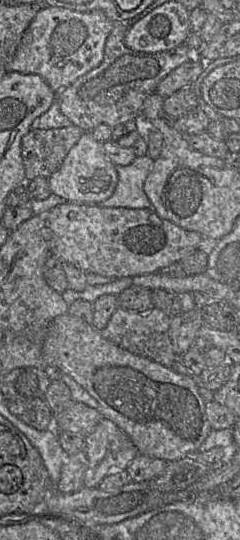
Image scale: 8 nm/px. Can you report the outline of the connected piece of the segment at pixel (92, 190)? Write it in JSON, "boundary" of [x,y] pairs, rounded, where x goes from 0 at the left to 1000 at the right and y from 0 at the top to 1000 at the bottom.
{"boundary":[[[350,244],[279,285],[254,309],[200,330],[200,337],[213,356],[283,376],[413,378],[471,361],[492,341],[483,315],[483,306],[433,280],[429,265],[404,261],[379,244]]]}

